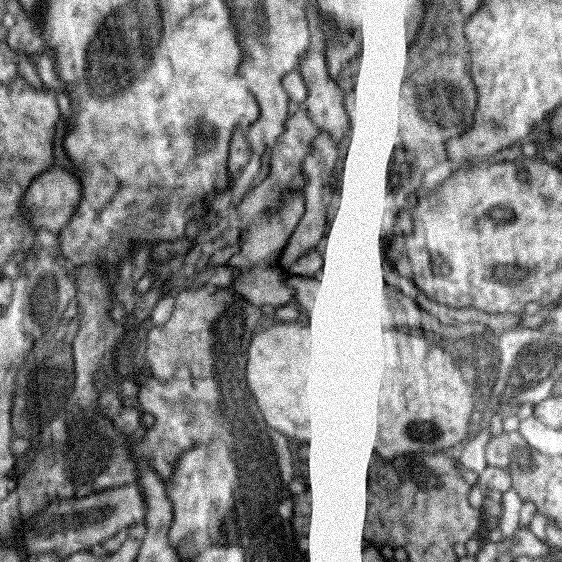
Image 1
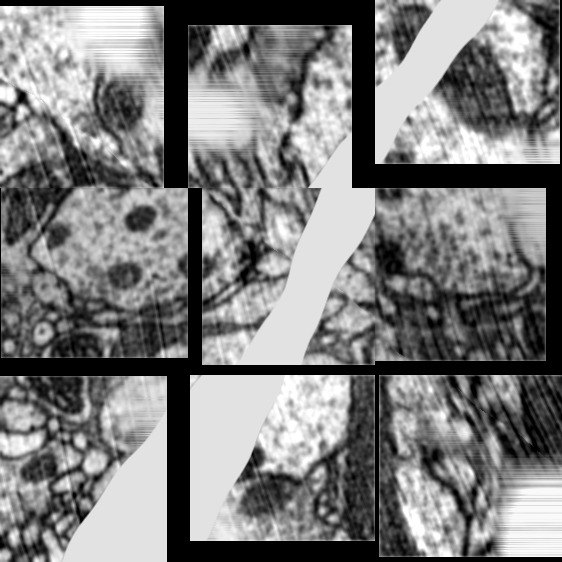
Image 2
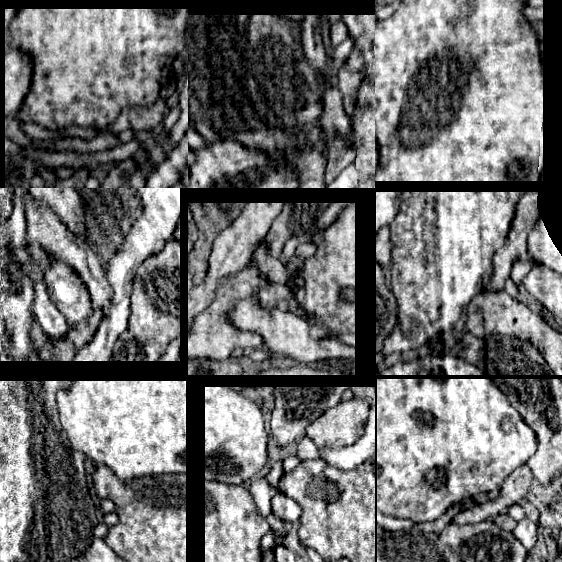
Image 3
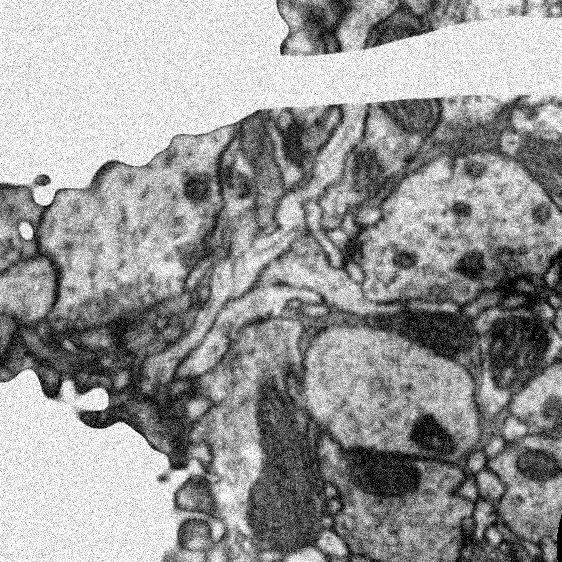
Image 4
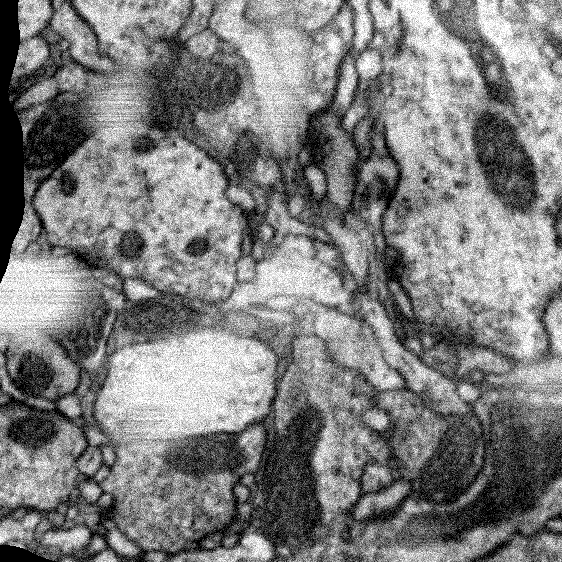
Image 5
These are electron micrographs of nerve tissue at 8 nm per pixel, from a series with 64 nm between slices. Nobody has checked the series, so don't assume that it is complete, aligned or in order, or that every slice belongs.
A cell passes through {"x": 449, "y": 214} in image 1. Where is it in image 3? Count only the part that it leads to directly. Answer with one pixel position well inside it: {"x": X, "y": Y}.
{"x": 433, "y": 432}

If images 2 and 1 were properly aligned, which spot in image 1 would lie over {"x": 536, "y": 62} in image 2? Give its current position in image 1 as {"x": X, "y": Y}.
{"x": 53, "y": 34}

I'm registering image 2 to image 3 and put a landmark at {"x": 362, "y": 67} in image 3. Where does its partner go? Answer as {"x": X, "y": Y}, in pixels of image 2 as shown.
{"x": 446, "y": 463}

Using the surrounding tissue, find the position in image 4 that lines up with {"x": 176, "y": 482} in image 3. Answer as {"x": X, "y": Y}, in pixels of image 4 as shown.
{"x": 403, "y": 465}

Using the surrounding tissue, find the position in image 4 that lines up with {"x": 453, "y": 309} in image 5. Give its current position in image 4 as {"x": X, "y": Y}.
{"x": 142, "y": 289}

